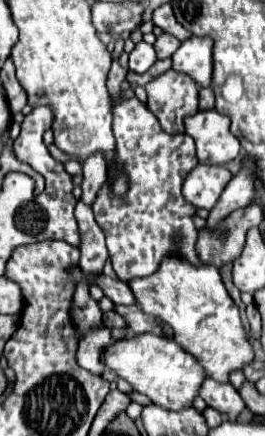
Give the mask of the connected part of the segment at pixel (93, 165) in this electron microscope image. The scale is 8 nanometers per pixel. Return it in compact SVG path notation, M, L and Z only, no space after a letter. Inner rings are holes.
M93 153L87 157L87 161L83 161L83 201L87 205L91 205L91 201L95 199L95 193L99 191L99 187L103 185L107 177L107 161L103 157L103 153Z

